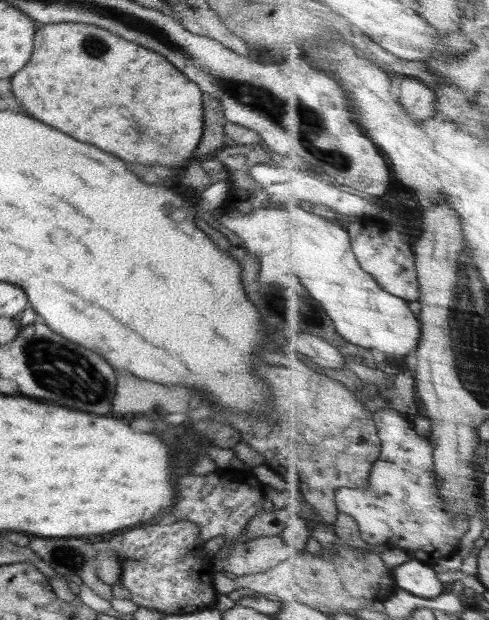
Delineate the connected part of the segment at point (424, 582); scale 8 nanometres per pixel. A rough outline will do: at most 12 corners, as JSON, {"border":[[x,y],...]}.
{"border":[[412,559],[395,570],[401,589],[423,598],[443,595],[433,565]]}

